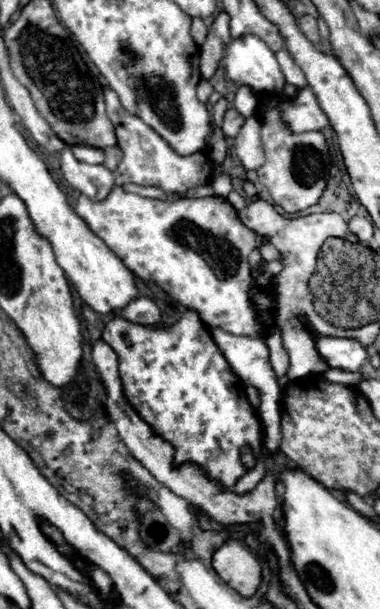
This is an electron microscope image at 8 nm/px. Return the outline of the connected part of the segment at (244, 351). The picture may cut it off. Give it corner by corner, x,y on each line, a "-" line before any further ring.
210,329
212,339
220,347
222,355
230,363
232,371
242,379
244,385
252,385
258,389
260,395
260,407
258,407
258,417
262,423
262,433
264,433
264,445
268,451
276,451
280,447
280,401
282,401
282,387
278,385
278,375
272,371
270,365
270,351
264,339
256,337
238,337
232,333
224,333
222,329

